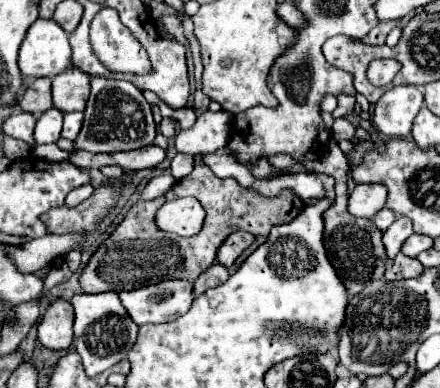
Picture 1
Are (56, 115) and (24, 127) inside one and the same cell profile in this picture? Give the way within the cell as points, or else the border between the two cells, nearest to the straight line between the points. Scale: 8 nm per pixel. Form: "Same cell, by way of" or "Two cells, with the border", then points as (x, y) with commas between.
Two cells, with the border (37, 117), (37, 122), (34, 130), (34, 138), (36, 139), (37, 145)

